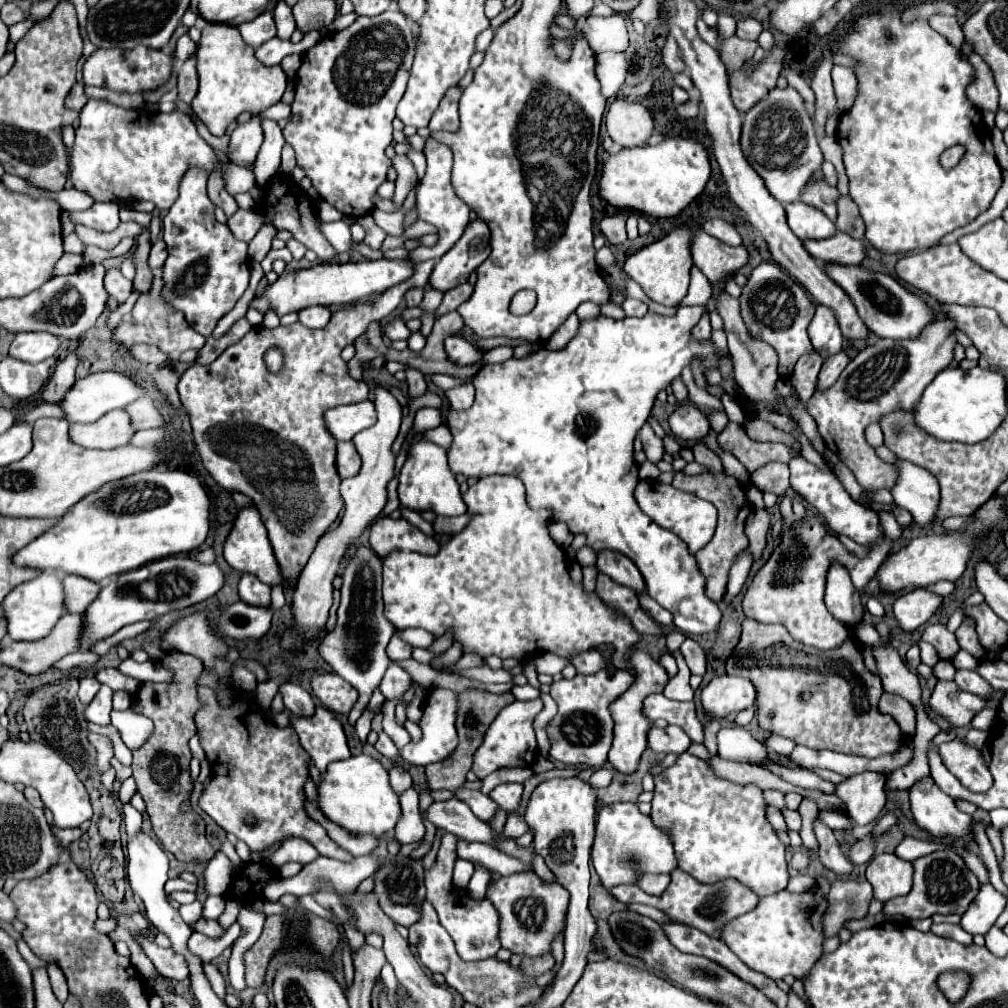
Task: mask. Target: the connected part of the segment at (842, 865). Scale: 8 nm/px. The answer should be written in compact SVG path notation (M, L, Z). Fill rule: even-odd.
M815 820L815 834L819 840L819 860L827 870L833 870L835 874L851 874L853 864L851 860L841 852L839 842L835 834L821 822Z

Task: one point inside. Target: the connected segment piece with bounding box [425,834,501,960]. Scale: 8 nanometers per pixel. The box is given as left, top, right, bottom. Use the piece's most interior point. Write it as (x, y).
(473, 925)

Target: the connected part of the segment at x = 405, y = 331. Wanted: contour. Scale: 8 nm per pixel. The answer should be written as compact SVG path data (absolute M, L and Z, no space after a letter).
M395 318L387 328L385 328L385 336L391 340L407 340L411 336L411 330L405 326L405 322L401 318Z

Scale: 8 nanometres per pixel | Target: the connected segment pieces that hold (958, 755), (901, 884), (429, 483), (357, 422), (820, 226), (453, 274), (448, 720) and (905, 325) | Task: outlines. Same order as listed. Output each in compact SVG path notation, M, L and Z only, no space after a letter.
M959 738L939 746L939 756L945 768L971 792L983 792L991 786L991 772L985 766L981 752L965 746Z
M895 854L873 856L865 874L873 886L873 898L879 902L887 902L895 896L905 896L911 890L913 866Z
M419 438L417 442L411 444L409 458L403 464L401 474L399 474L397 492L399 492L401 504L411 510L417 510L417 512L419 510L433 510L441 516L461 516L467 512L467 506L461 498L455 474L451 472L449 464L447 464L447 450L425 440L425 438Z
M365 400L357 404L331 408L323 414L323 420L325 428L337 442L347 442L353 440L353 436L361 430L373 426L377 422L377 412L375 404L371 400Z
M793 202L791 206L785 206L785 212L787 212L789 228L801 240L807 240L807 238L823 240L823 238L831 238L837 232L835 224L823 212L803 202Z
M475 220L473 224L469 224L459 242L437 260L427 284L439 292L447 292L467 282L469 274L487 260L491 252L489 240L491 234L487 226L483 226L483 222Z
M451 690L437 692L441 692L437 696L443 698L443 708L439 706L439 702L431 700L431 696L435 694L429 694L419 720L423 736L417 744L407 744L401 750L401 756L417 766L427 766L431 762L445 760L457 746L457 694Z
M859 264L857 266L825 266L825 270L849 294L865 326L871 332L875 332L879 338L891 338L891 340L919 338L921 330L935 320L935 314L925 304L925 300L921 300L917 294L903 288L899 280L891 276L871 272Z

